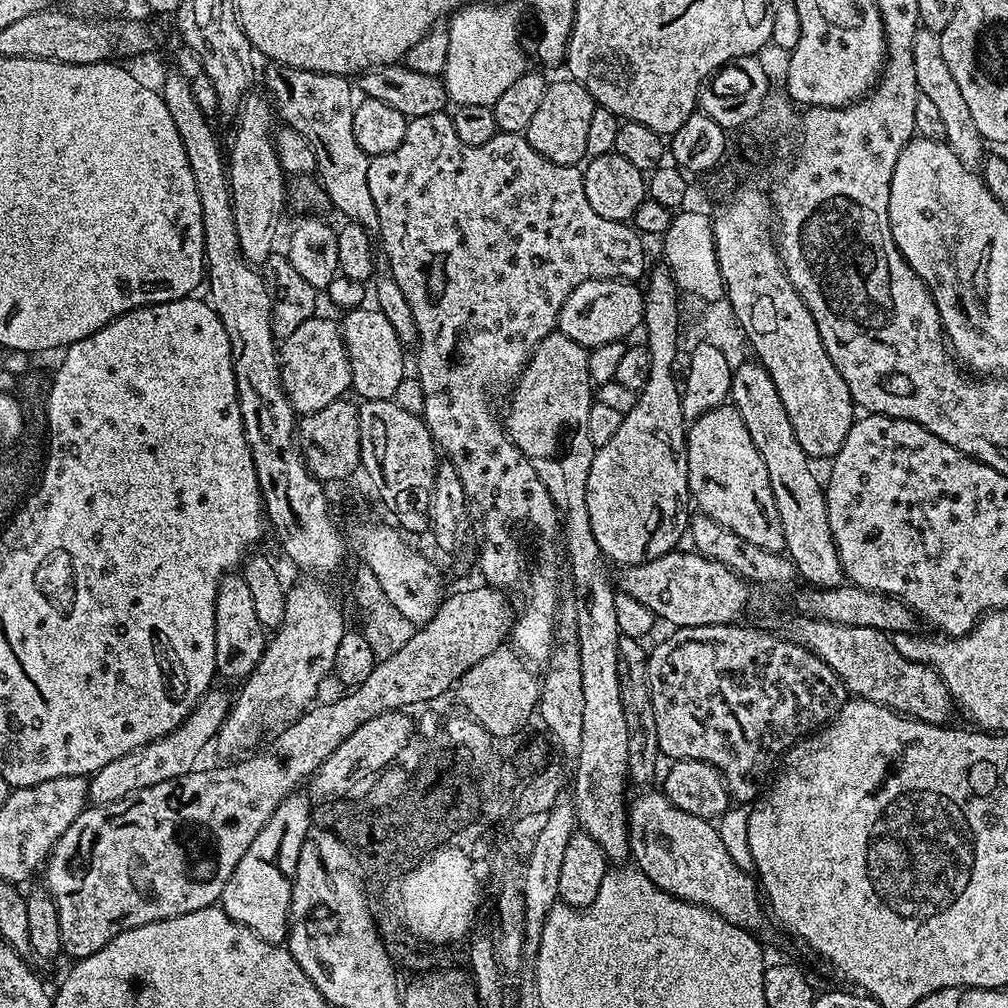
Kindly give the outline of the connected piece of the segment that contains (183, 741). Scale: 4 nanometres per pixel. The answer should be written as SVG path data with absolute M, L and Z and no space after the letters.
M219 686L205 692L204 697L193 706L192 713L170 734L130 750L130 754L110 762L110 766L102 766L102 770L93 772L88 781L89 801L92 804L109 804L129 796L131 792L146 790L146 786L158 786L158 782L170 782L170 778L185 776L193 771L204 747L215 741L222 722L228 717L229 707L230 696Z

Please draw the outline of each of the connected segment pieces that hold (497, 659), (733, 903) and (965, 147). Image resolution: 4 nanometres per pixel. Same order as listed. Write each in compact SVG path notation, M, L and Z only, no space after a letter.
M502 646L492 655L480 660L461 676L454 687L459 702L472 719L491 735L500 740L523 731L531 714L539 705L541 683L529 669L523 657L511 647Z
M641 791L640 797L631 801L628 810L628 845L630 856L635 867L654 882L663 892L668 892L677 900L689 900L692 904L700 904L710 911L716 912L726 922L740 928L757 930L764 924L766 904L762 899L762 889L757 877L751 871L741 869L733 858L730 858L726 842L722 842L719 827L711 820L703 820L694 814L686 814L686 810L678 810L674 802L664 797L663 791Z
M923 26L917 28L914 34L914 78L920 87L920 94L934 101L942 117L946 129L943 143L947 144L950 150L954 150L954 158L958 158L962 166L973 170L979 169L986 155L985 138L982 134L978 134L978 126L970 114L970 106L966 103L954 74L950 74L950 66L946 66L939 35Z

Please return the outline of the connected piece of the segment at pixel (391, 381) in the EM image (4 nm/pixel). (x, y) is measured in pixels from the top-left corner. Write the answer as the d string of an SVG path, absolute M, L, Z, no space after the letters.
M361 306L343 313L344 321L339 321L340 336L344 340L344 349L350 362L350 374L352 375L352 388L358 392L359 399L393 399L395 390L401 380L406 376L404 370L404 345L394 332L393 326L387 321L386 316L382 315L379 309L370 306Z

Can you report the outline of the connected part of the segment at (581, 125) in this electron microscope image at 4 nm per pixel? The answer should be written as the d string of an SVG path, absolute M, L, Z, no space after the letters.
M571 78L552 80L547 85L542 102L531 119L526 135L530 146L550 162L579 165L588 156L586 137L590 117L598 107L596 99L579 82Z

